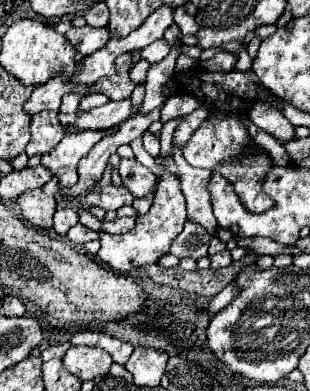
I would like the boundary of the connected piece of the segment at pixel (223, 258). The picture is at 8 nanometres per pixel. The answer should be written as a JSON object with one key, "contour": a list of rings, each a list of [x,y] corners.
{"contour":[[[224,251],[224,253],[216,253],[216,255],[210,255],[210,269],[220,269],[220,267],[226,267],[232,263],[232,257],[230,257],[230,251]]]}

